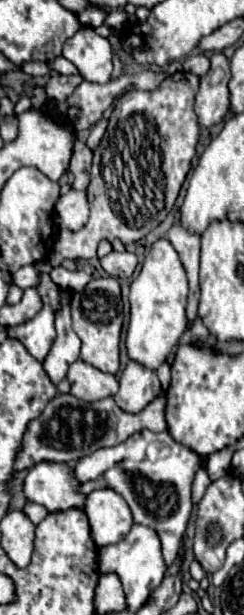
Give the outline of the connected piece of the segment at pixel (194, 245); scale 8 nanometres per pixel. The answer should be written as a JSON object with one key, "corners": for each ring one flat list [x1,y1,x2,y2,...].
{"corners":[[174,223,174,227,168,233,168,241,172,243,172,247,176,249,184,271,188,275,188,305,186,305,186,317,188,317,188,327,192,325,192,321,196,319,196,311,198,311,198,299,200,299,200,287,198,287,198,263,200,263,200,237,188,233,186,229,180,229,178,223]]}

